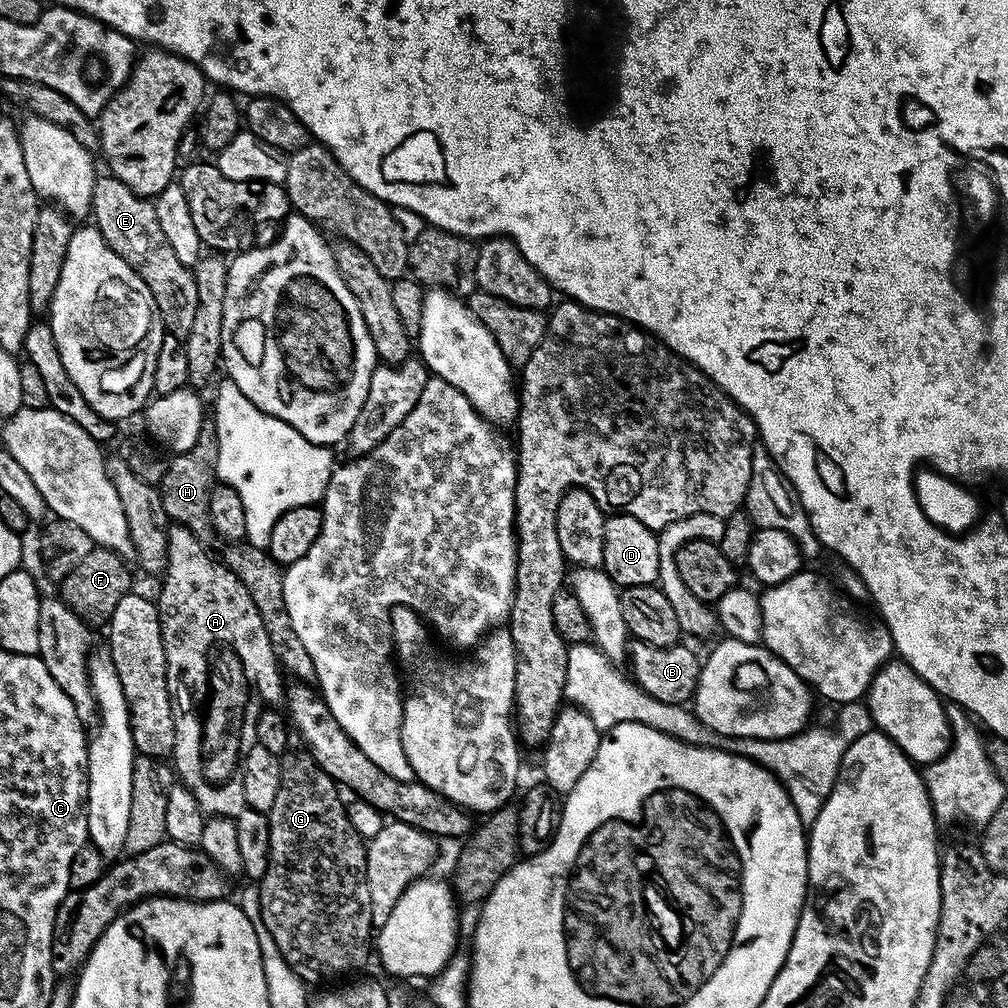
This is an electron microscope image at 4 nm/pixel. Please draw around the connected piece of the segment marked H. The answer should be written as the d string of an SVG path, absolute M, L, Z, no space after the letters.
M204 423L198 434L198 442L190 450L177 452L169 459L166 474L158 485L162 506L169 521L181 528L188 528L199 540L205 542L213 539L214 533L210 522L210 494L216 487L216 467L218 466L218 442L216 430L211 423Z

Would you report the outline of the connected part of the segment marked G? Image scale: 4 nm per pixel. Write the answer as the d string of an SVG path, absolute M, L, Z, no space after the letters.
M289 751L282 760L282 781L274 809L274 835L270 838L270 862L266 874L258 881L258 920L270 930L270 938L274 938L274 946L278 946L290 970L294 970L305 985L324 986L339 981L336 980L339 976L358 971L368 960L367 948L374 940L370 886L366 882L368 849L350 823L347 805L338 796L340 790L336 781L314 762L307 751L299 751Z

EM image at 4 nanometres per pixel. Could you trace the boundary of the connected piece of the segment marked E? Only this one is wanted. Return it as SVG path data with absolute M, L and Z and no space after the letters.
M100 174L96 177L94 186L94 198L92 199L91 215L96 216L94 227L102 234L104 241L139 274L142 282L150 286L150 294L154 294L156 309L160 311L160 321L164 323L164 330L167 335L177 336L179 340L185 340L190 334L194 323L194 313L198 310L198 286L192 277L192 269L182 266L170 242L166 242L166 234L162 234L162 226L158 226L156 217L156 206L151 199L134 194L126 182L122 182L111 174Z

